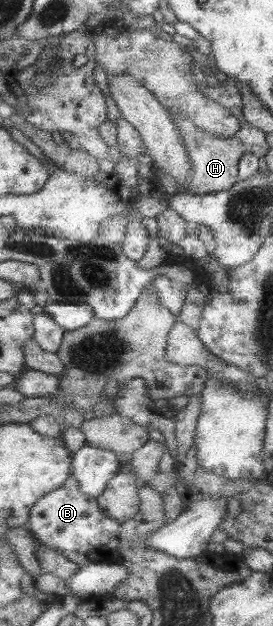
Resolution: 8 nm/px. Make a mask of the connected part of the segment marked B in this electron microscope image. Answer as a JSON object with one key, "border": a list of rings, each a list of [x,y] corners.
{"border":[[[71,475],[70,479],[60,488],[55,489],[48,496],[41,497],[31,509],[28,527],[34,532],[34,537],[42,547],[50,548],[65,555],[78,564],[120,562],[121,527],[122,524],[113,517],[108,517],[99,508],[98,497],[90,497],[79,488],[79,481]]]}

